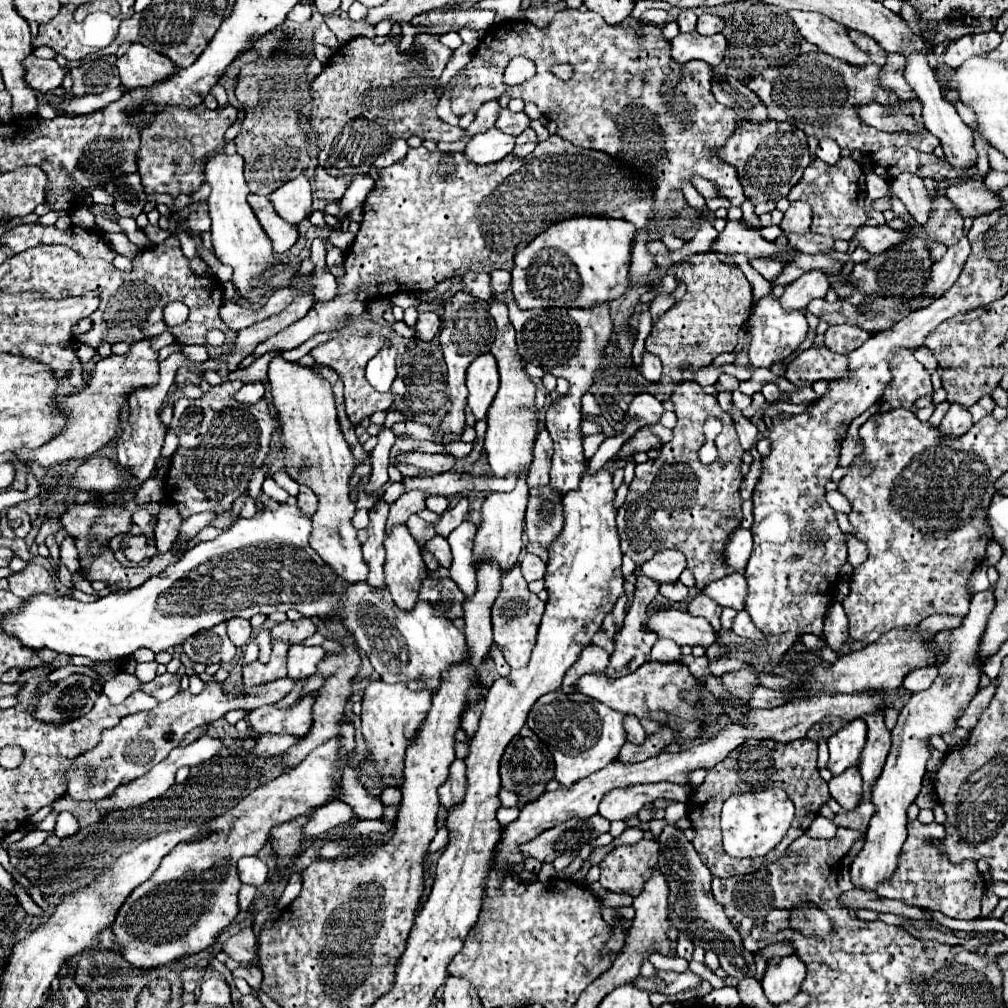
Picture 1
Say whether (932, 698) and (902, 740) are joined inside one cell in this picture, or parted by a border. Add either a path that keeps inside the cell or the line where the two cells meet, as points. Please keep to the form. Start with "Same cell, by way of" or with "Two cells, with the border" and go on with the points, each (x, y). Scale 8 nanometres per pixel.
Same cell, by way of (922, 717)

